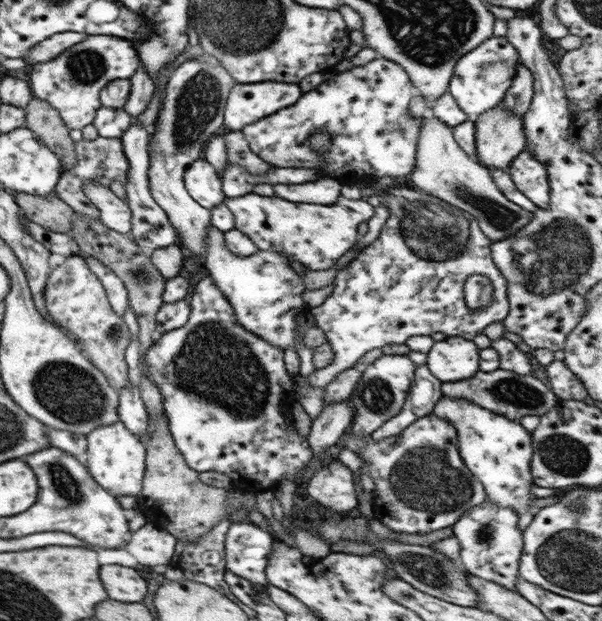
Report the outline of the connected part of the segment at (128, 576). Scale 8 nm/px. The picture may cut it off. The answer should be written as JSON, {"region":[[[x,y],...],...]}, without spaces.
{"region":[[[106,564],[100,568],[100,580],[112,600],[142,602],[146,596],[146,580],[134,568]]]}

